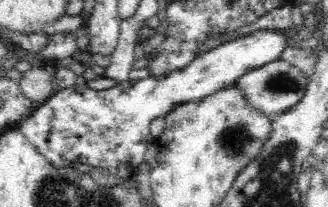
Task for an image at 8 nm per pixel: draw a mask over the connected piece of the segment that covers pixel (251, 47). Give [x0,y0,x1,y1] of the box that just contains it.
[18,29,288,179]

